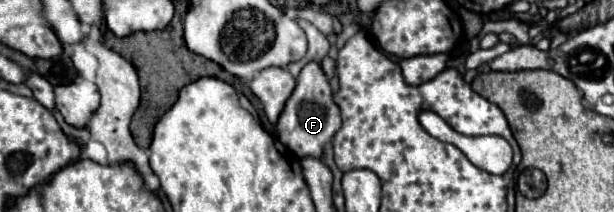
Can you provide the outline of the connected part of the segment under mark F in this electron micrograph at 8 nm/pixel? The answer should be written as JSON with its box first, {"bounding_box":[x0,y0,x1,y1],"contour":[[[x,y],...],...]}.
{"bounding_box":[278,63,340,157],"contour":[[[308,63],[298,81],[292,97],[286,101],[286,107],[278,119],[278,141],[288,147],[296,157],[320,157],[324,145],[334,137],[340,127],[340,111],[332,101],[330,83],[318,63]]]}

